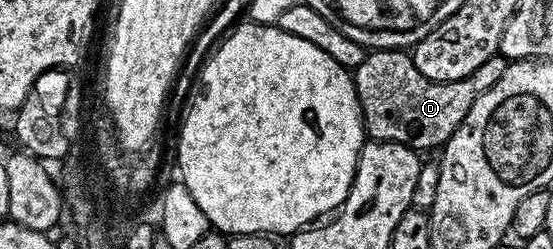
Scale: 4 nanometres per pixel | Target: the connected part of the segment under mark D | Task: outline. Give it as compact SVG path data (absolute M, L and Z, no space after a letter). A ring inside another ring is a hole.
M373 49L366 54L365 59L352 72L353 84L357 90L357 100L361 106L361 117L365 120L365 133L370 140L380 141L382 143L404 143L406 147L412 147L418 153L429 151L432 147L436 149L444 148L445 142L448 141L455 133L455 129L459 129L459 125L463 121L463 117L467 117L469 106L471 106L479 95L482 95L487 89L491 89L491 85L495 85L495 81L499 81L499 77L504 73L507 66L507 60L504 55L498 53L492 55L487 61L483 61L483 65L479 65L479 69L475 69L475 73L471 73L466 79L459 81L451 81L450 83L436 83L427 77L423 77L423 73L419 73L419 69L415 69L413 64L413 56L405 49Z

